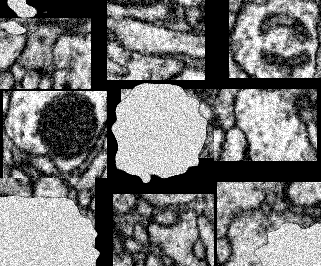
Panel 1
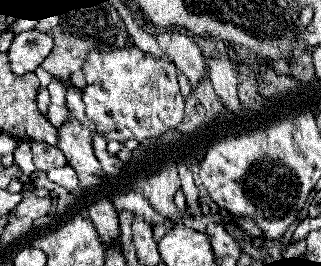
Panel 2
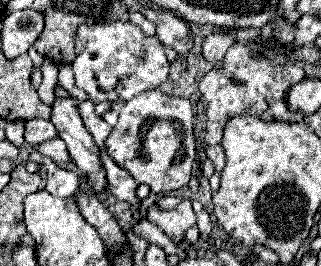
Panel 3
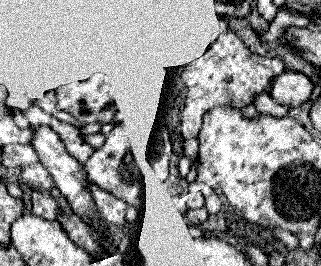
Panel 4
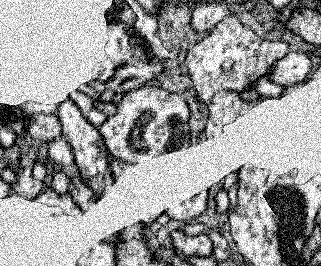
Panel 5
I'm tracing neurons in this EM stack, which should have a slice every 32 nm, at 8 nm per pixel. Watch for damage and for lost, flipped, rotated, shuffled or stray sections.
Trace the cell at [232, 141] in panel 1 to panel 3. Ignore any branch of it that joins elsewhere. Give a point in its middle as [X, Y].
[25, 259]

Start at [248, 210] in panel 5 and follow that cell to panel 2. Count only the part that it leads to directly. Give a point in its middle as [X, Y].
[267, 144]

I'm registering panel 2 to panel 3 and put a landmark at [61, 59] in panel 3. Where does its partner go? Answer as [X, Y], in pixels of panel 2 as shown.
[72, 86]

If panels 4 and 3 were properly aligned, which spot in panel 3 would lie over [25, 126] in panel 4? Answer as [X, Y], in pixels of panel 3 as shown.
[50, 102]

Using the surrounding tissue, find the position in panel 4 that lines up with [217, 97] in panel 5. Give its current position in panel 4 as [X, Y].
[213, 115]

